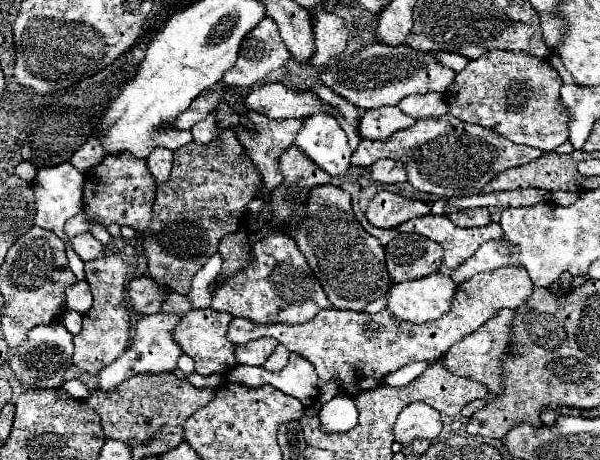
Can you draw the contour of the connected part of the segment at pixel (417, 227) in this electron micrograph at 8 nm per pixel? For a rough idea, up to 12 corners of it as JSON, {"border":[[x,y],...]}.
{"border":[[420,216],[398,226],[444,248],[456,270],[482,244],[502,242],[500,224],[460,228],[448,216]]}

